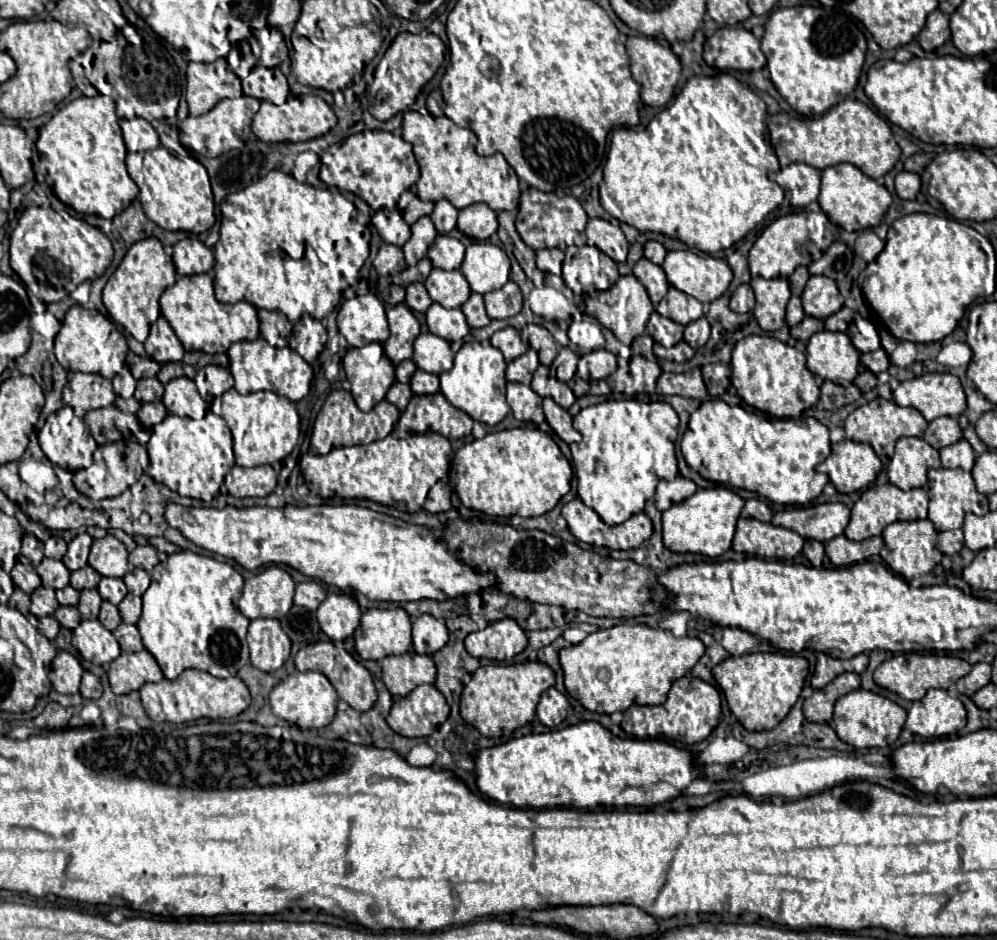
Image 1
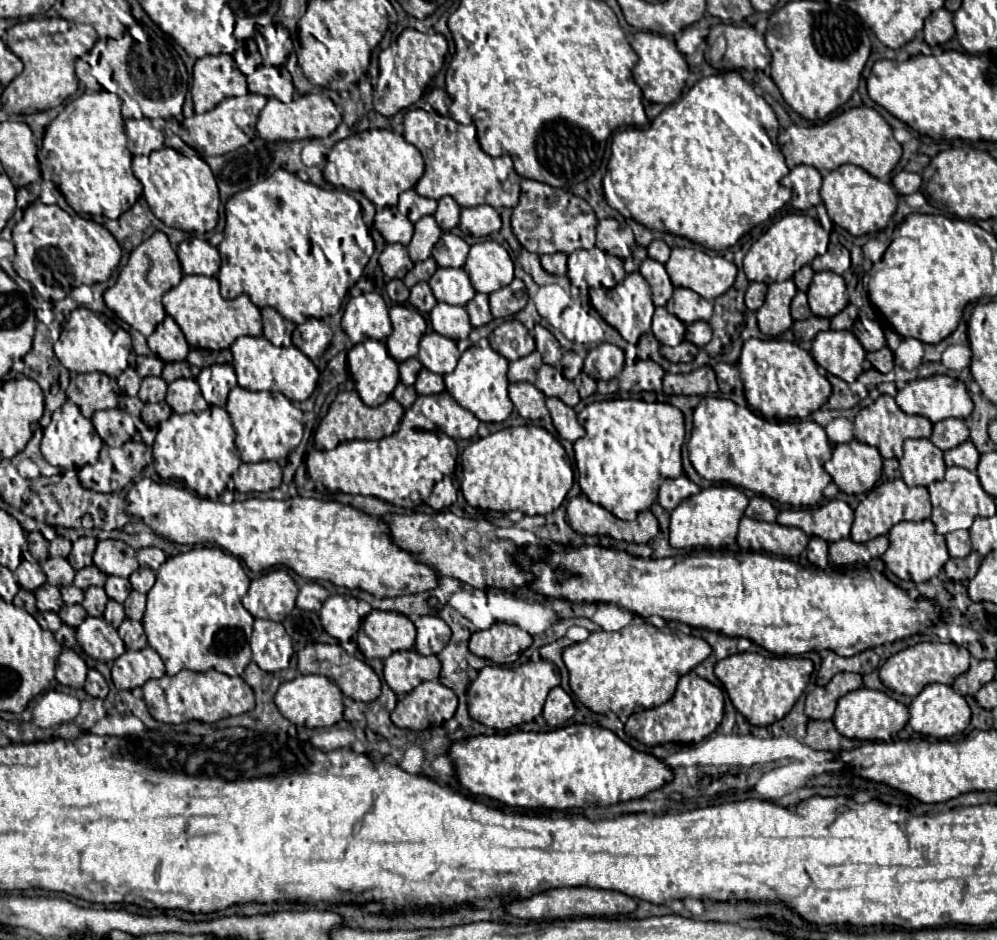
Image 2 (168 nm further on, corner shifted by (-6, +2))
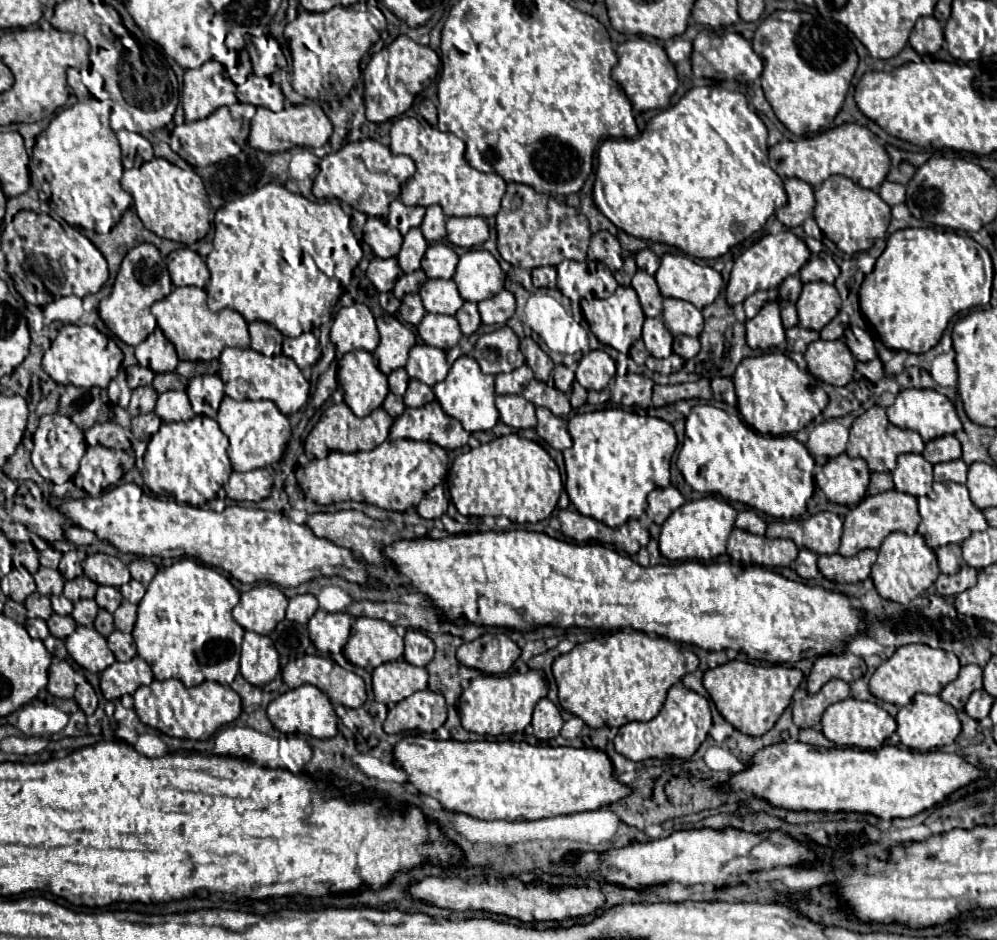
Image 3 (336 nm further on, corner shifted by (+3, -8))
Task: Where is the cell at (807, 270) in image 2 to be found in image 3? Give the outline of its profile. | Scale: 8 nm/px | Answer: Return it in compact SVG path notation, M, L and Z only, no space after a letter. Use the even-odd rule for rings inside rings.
M789 276L789 278L785 278L783 284L779 286L779 298L781 298L783 302L795 304L797 298L799 298L799 294L801 294L801 288L803 288L803 284L801 284L799 276Z

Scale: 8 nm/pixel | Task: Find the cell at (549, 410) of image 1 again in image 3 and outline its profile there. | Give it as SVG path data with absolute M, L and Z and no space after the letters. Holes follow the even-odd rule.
M537 408L537 434L555 450L565 450L569 448L573 442L571 442L571 436L567 432L567 424L563 418L559 416L553 416L551 410L547 408Z

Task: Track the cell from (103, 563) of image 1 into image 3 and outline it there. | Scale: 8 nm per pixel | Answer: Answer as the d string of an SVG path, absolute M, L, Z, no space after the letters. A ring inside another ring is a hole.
M91 554L87 556L83 564L85 576L91 578L97 584L109 584L109 586L123 586L131 580L127 564L123 564L117 556L109 554Z

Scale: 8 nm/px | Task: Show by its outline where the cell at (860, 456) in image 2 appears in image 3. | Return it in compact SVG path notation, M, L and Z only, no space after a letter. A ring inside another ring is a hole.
M841 454L837 458L831 458L821 468L821 472L815 476L815 482L827 496L827 500L835 504L853 506L865 498L869 476L871 472L865 460Z

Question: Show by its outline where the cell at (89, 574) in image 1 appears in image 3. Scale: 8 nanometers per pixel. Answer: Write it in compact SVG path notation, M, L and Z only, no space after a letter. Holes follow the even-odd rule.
M77 576L73 580L67 580L65 590L63 590L63 594L73 602L77 602L81 598L93 598L95 592L97 592L97 584L93 580L89 580L87 576Z

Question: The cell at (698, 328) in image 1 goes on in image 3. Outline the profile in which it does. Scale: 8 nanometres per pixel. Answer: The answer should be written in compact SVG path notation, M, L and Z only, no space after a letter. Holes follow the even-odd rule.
M675 336L673 338L673 352L685 360L693 358L699 352L699 340L691 336Z

